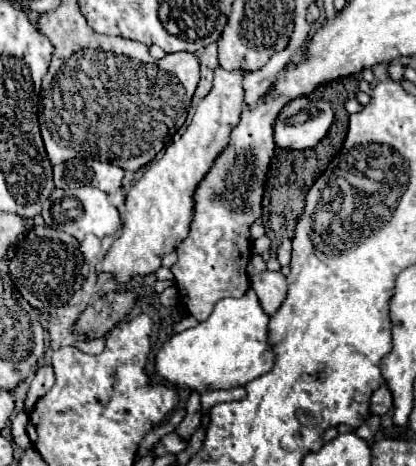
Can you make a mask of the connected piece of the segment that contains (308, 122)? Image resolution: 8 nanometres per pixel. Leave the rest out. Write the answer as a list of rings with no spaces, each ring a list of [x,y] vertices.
[[[291,99],[277,115],[273,131],[277,147],[309,149],[315,147],[333,123],[333,109],[323,99]]]

